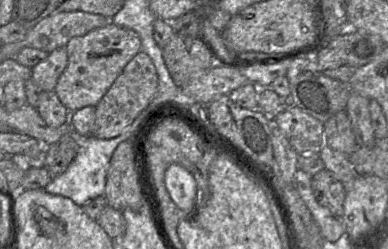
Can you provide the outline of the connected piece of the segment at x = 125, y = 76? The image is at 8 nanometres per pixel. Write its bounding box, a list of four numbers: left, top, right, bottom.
[91,51,158,139]

